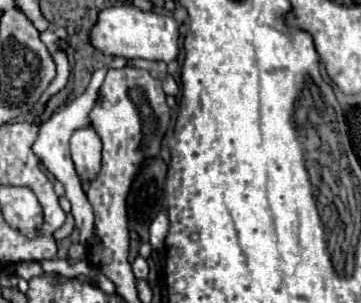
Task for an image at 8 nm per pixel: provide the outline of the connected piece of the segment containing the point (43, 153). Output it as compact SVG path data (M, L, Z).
M115 57L112 62L105 67L95 70L95 74L93 74L91 82L89 82L85 94L81 94L81 96L75 98L71 104L67 104L63 110L55 112L51 118L47 118L45 122L41 122L41 126L39 126L39 136L37 136L37 140L33 142L33 146L31 146L33 154L43 162L43 166L67 188L67 198L69 198L69 202L71 202L71 206L73 206L71 212L73 212L77 230L79 230L79 234L81 234L81 244L93 244L97 238L95 238L95 232L93 232L93 210L91 210L91 204L89 204L89 200L87 200L87 196L85 196L85 192L83 192L83 188L81 188L81 180L79 180L79 176L77 176L77 172L75 172L75 164L73 164L71 154L69 154L69 136L71 136L77 128L89 126L89 110L91 110L91 106L93 106L93 104L97 102L97 98L99 98L99 86L101 86L101 82L103 82L107 71L110 68L122 68L127 65L127 61L128 60L125 58Z

